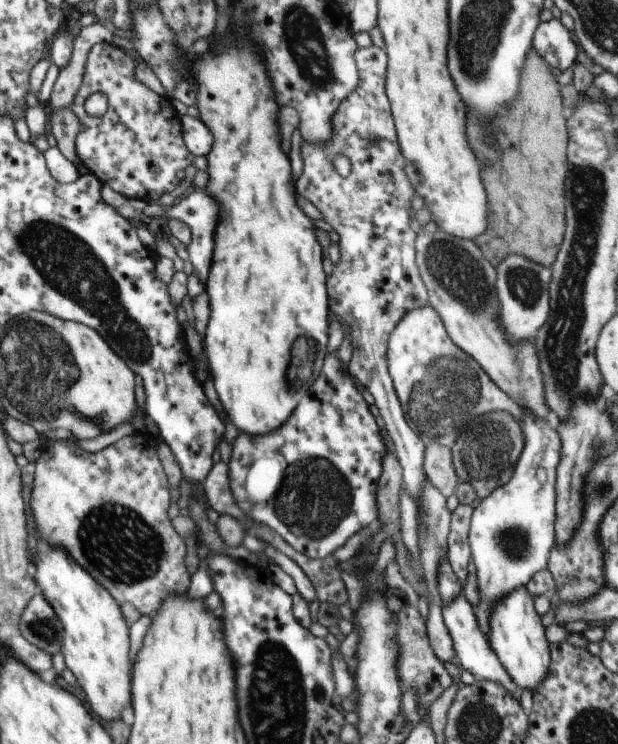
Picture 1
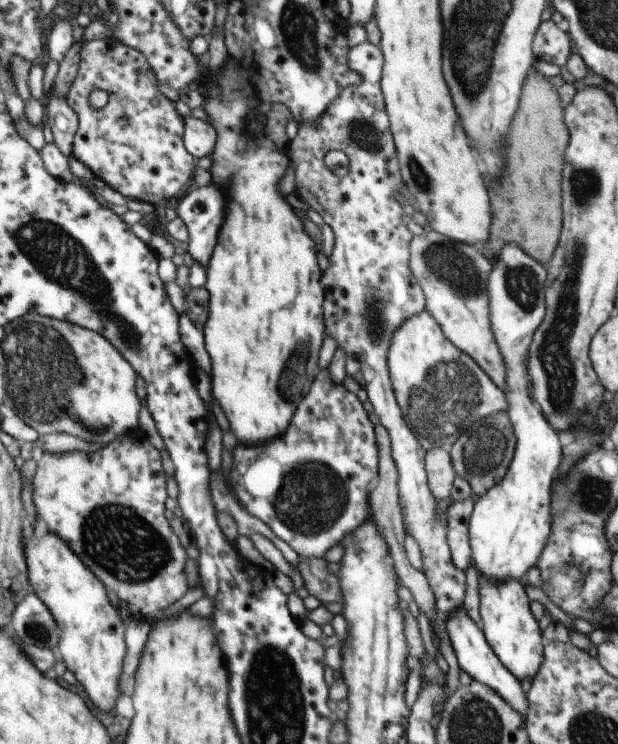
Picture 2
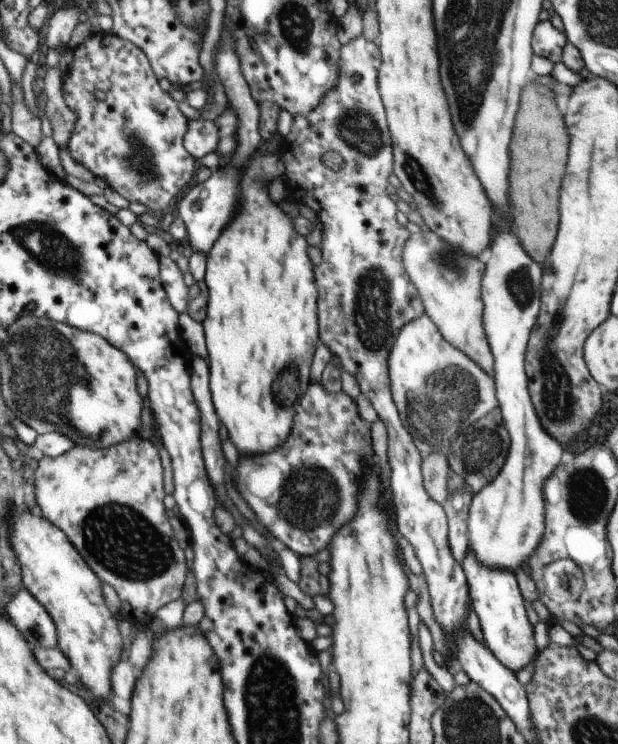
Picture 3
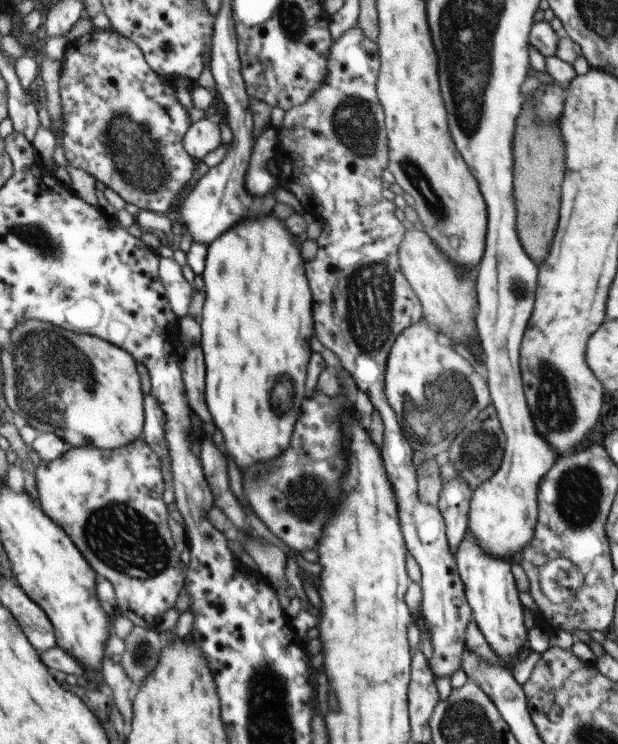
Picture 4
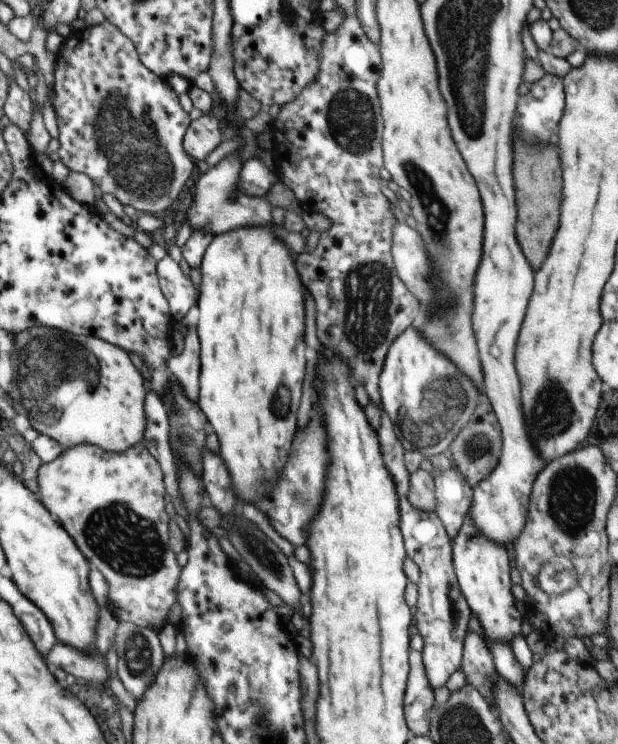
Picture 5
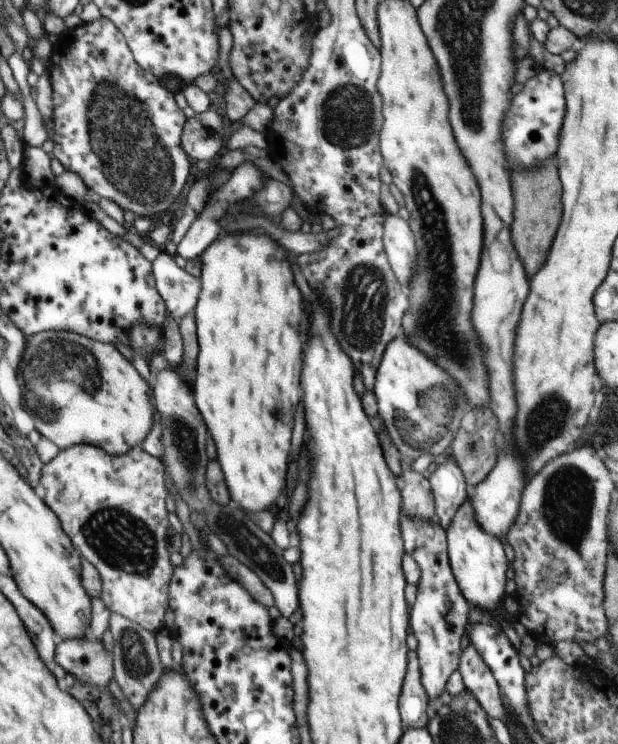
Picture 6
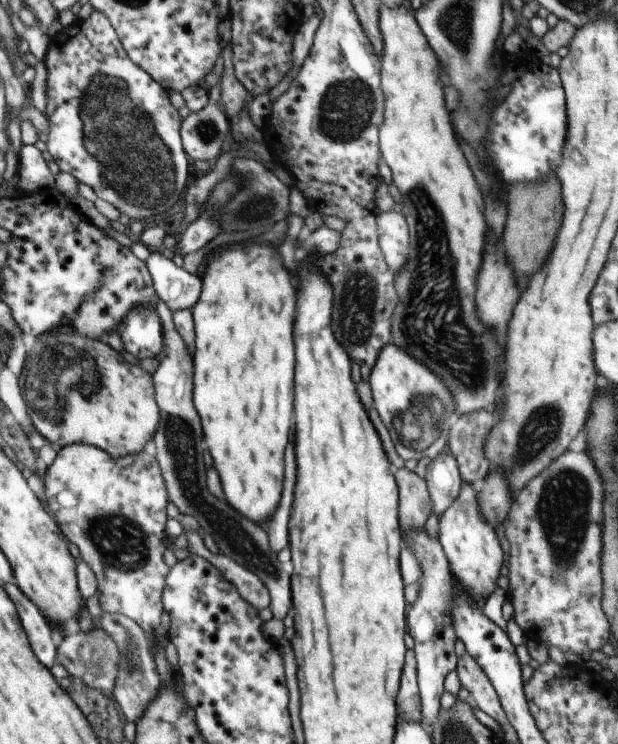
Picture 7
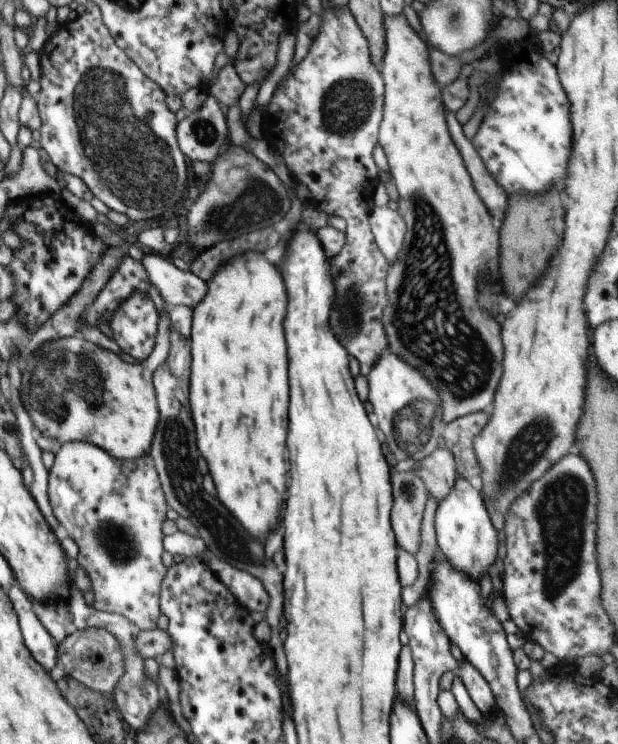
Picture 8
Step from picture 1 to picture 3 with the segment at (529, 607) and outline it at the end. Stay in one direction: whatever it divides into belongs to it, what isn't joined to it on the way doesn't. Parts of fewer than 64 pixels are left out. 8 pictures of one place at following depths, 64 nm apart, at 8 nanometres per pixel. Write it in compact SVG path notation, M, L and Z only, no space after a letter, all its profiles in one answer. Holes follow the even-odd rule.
M472 549L466 552L461 566L468 580L472 608L480 620L483 642L490 648L498 662L517 674L523 667L536 660L539 650L535 642L534 626L528 619L524 597L520 592L516 576L508 570L486 568L476 560Z

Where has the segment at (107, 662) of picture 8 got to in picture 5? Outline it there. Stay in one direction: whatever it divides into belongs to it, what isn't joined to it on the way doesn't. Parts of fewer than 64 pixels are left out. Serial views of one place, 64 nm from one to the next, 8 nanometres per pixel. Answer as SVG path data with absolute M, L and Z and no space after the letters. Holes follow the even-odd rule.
M57 642L51 652L52 656L48 656L48 660L58 668L62 668L66 674L90 680L91 684L105 686L108 668L102 658L104 654L100 650L97 650L96 654L86 654L72 646Z

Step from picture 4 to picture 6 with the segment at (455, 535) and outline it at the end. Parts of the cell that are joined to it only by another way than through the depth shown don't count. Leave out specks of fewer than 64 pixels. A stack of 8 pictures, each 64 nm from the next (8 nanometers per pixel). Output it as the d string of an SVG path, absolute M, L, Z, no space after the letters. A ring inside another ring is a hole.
M451 457L442 464L433 465L427 475L434 496L435 519L442 527L448 528L471 490L460 467Z

